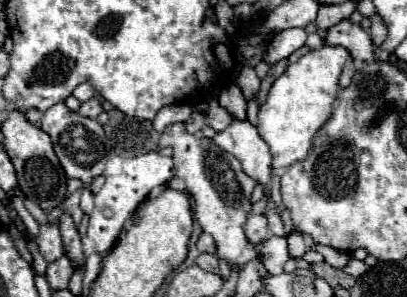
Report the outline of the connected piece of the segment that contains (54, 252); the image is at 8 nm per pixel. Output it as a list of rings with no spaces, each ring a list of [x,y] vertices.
[[[42,225],[40,227],[38,245],[40,245],[40,251],[48,263],[54,263],[56,259],[60,259],[64,255],[62,235],[60,235],[60,229],[56,225]]]

